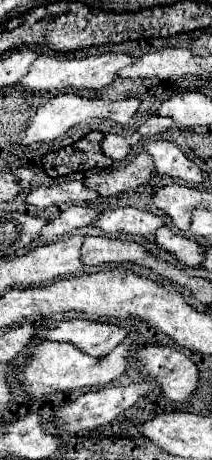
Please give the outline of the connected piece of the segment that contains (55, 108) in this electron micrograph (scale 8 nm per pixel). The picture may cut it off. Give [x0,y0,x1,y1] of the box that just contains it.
[23,91,141,146]

